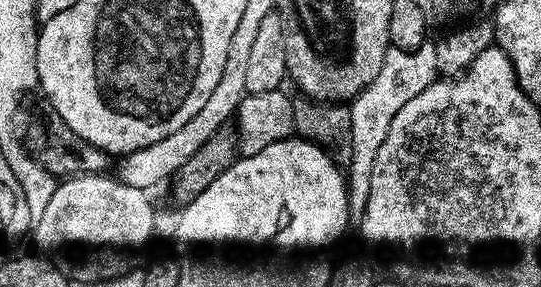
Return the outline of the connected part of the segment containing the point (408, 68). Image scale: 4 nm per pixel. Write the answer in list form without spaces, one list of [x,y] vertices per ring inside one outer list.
[[[423,42],[416,50],[398,50],[390,48],[386,52],[386,60],[382,60],[382,69],[378,76],[366,87],[357,98],[350,103],[352,112],[352,143],[354,156],[352,163],[346,167],[348,183],[348,204],[353,215],[363,214],[368,203],[370,192],[370,168],[374,168],[374,156],[378,156],[378,148],[382,148],[382,140],[386,140],[386,131],[390,128],[390,120],[418,92],[425,90],[432,82],[437,81],[436,42]]]

